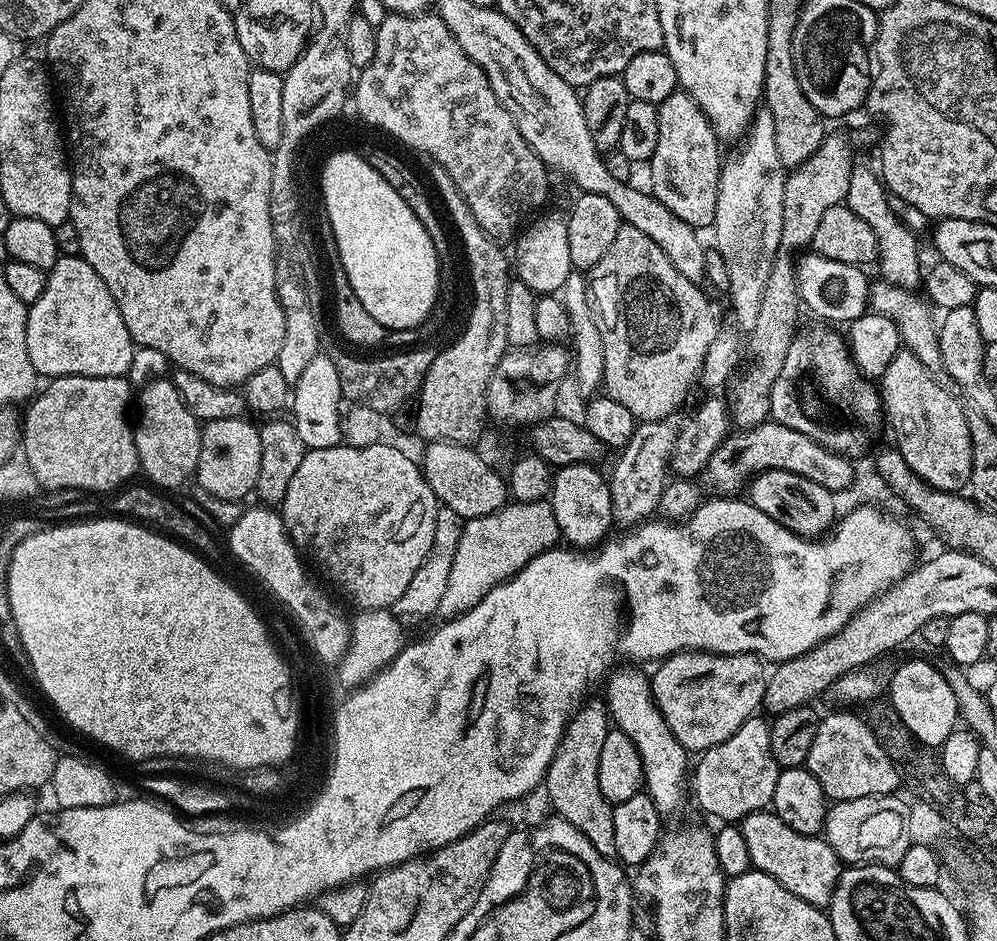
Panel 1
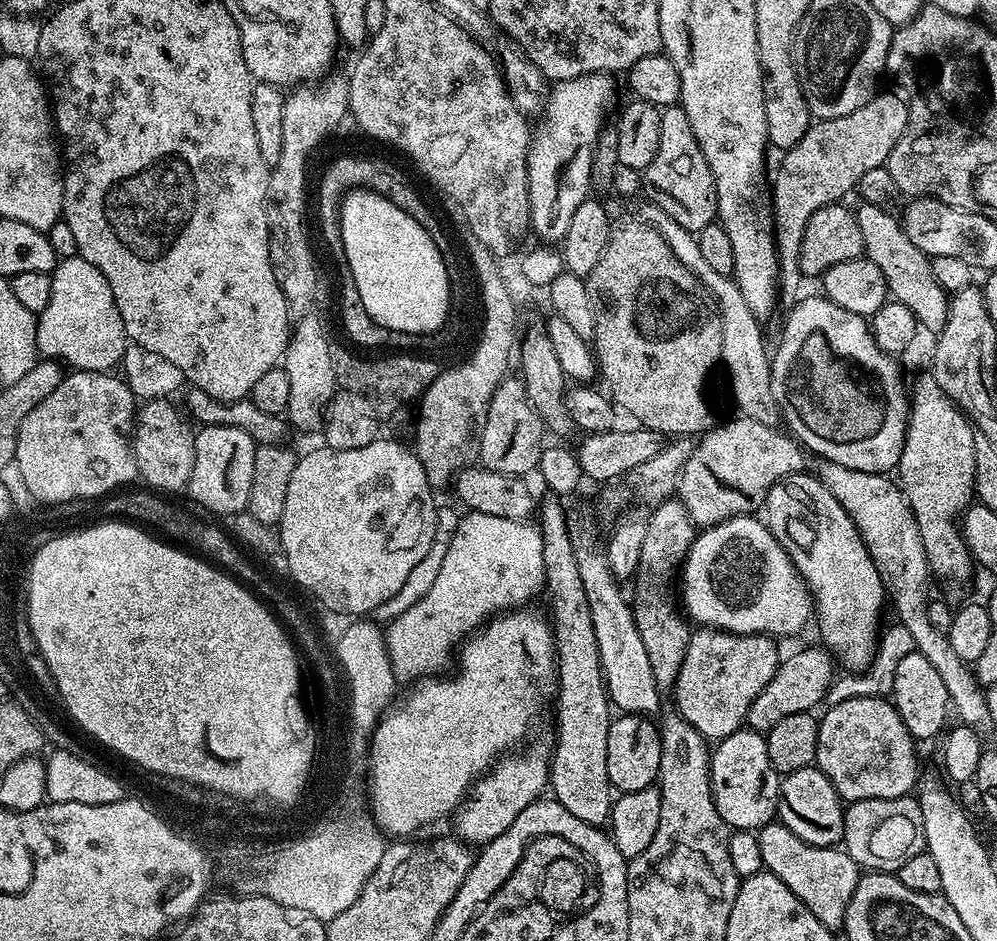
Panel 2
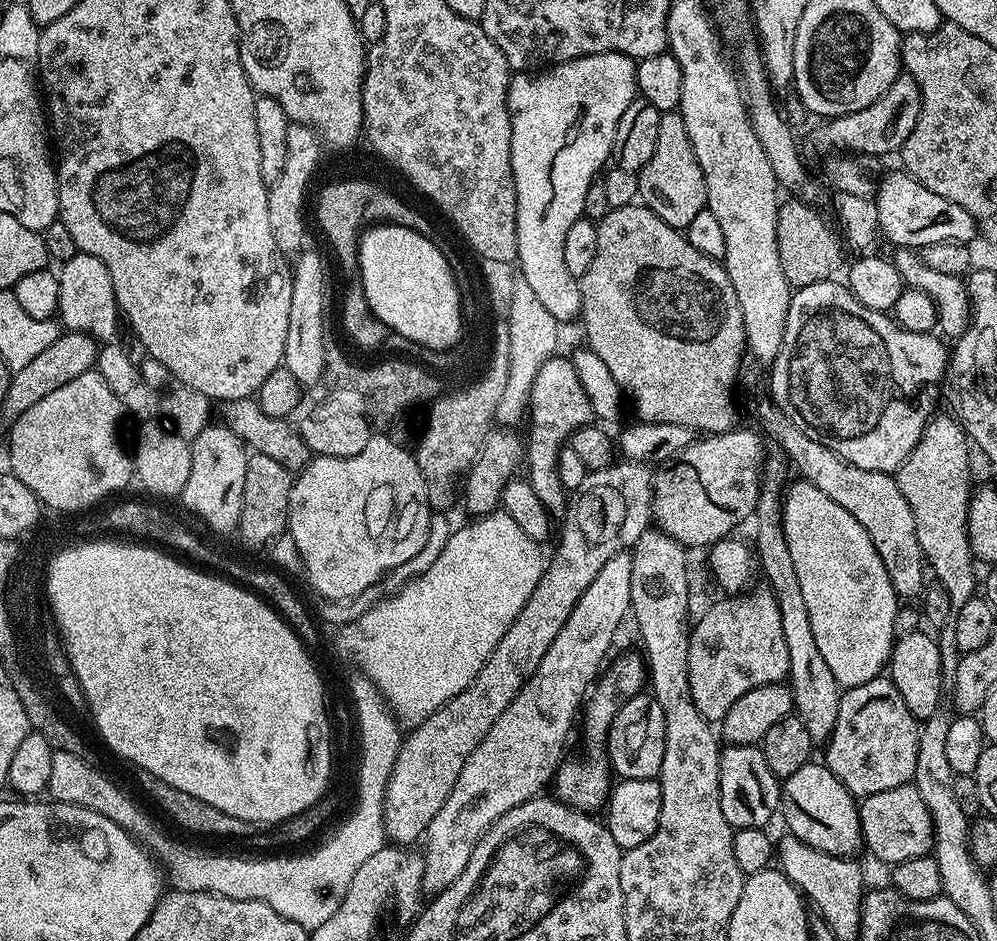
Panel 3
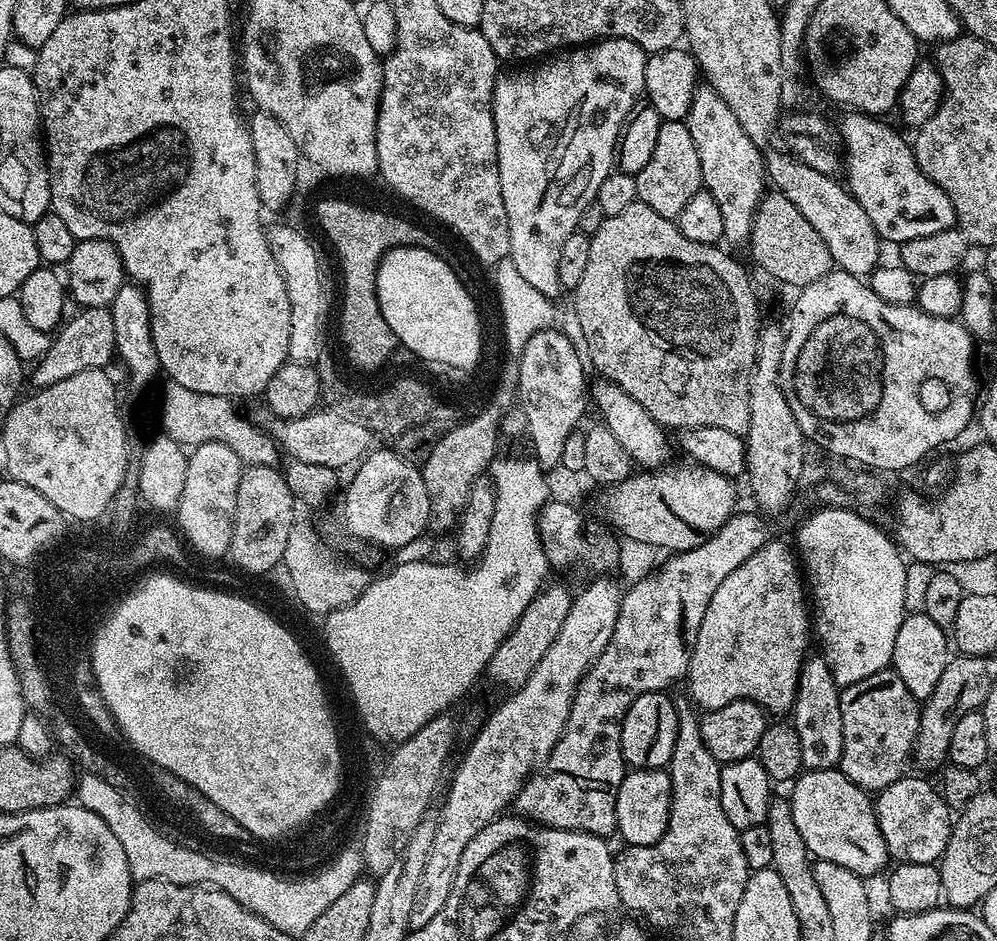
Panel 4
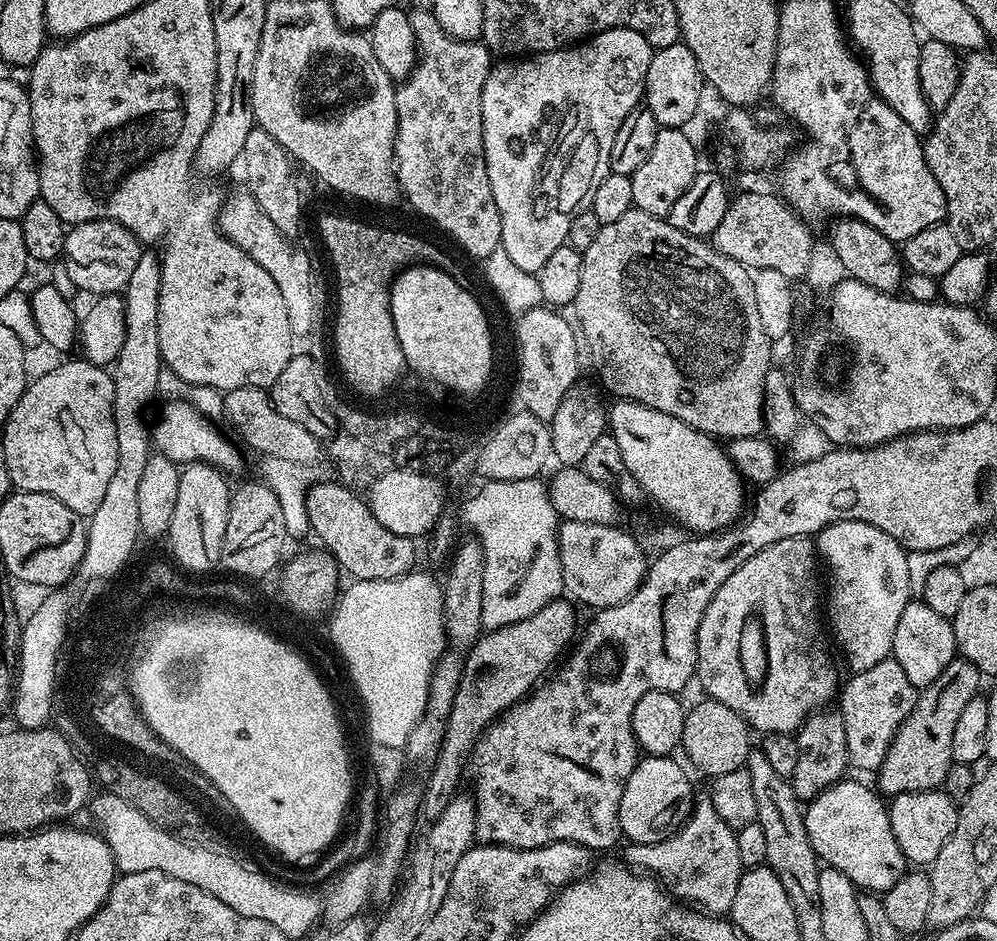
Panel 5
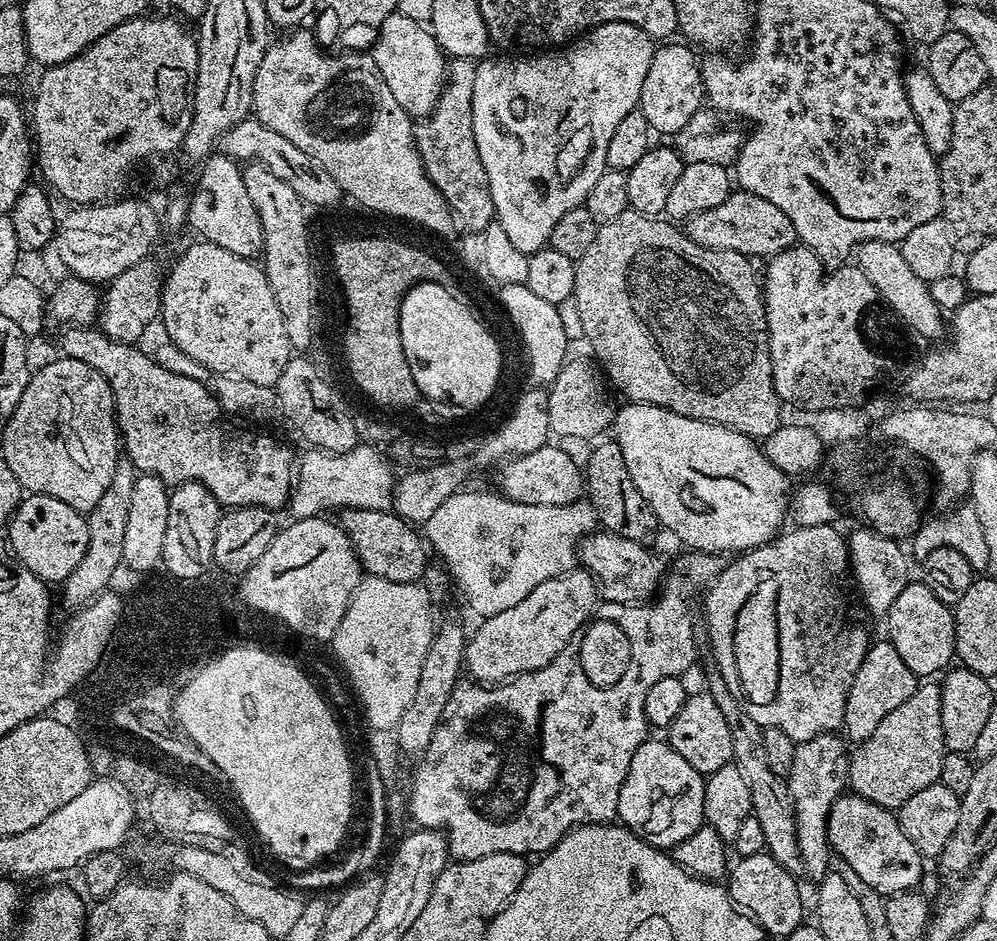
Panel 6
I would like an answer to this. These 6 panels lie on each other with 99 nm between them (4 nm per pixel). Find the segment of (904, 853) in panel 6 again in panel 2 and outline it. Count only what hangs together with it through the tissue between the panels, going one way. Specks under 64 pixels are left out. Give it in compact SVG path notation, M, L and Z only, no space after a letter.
M813 766L787 773L780 781L779 823L785 824L802 842L827 848L839 845L844 834L845 805L834 790L830 778Z

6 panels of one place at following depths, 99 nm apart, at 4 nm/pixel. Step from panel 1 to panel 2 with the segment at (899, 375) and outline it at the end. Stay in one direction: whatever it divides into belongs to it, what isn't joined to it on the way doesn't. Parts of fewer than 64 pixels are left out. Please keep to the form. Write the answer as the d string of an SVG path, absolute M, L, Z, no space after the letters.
M930 374L920 376L910 384L910 407L908 410L908 429L904 439L904 449L898 465L898 483L904 489L904 497L912 508L918 522L918 534L922 534L922 546L926 546L928 570L933 577L960 584L972 576L974 561L972 551L966 546L964 533L958 521L963 517L965 508L973 503L976 490L976 463L974 462L974 438L977 433L967 415L938 386Z

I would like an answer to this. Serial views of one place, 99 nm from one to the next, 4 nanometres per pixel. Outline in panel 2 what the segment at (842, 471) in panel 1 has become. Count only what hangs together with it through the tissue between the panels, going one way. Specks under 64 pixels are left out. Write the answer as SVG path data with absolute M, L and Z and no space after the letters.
M743 414L737 417L725 424L717 423L699 437L700 444L698 440L680 475L678 498L686 506L692 523L701 529L735 516L759 513L770 490L783 476L806 468L806 449L795 436L779 427L762 426L762 422L754 422L754 418Z

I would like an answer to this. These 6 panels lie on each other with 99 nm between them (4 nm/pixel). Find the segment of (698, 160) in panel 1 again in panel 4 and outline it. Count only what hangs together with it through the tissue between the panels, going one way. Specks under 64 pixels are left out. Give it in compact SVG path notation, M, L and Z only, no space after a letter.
M665 120L658 130L658 143L654 146L654 155L642 170L637 172L637 201L650 210L658 210L662 218L675 221L682 214L686 202L694 198L702 190L702 162L698 162L698 149L694 146L694 138L690 138L690 130L683 120Z

